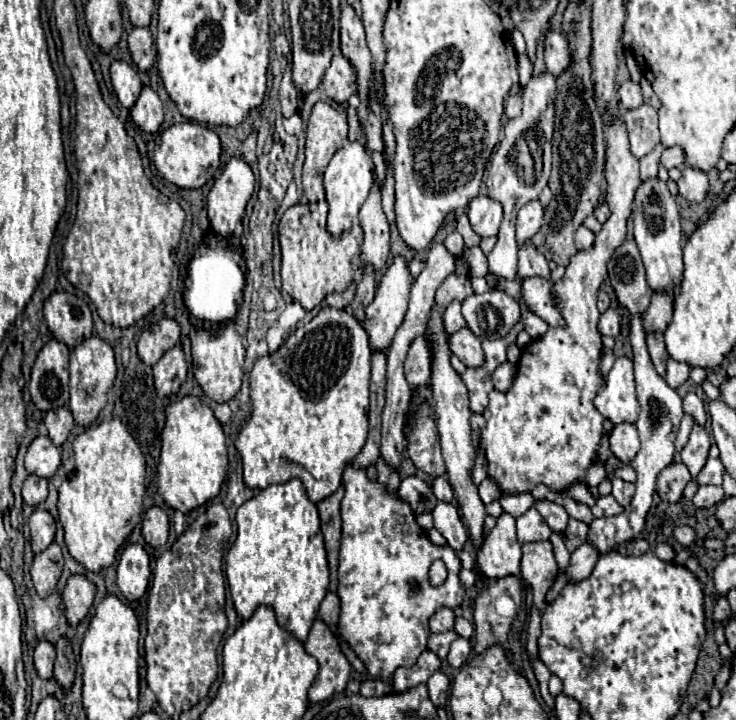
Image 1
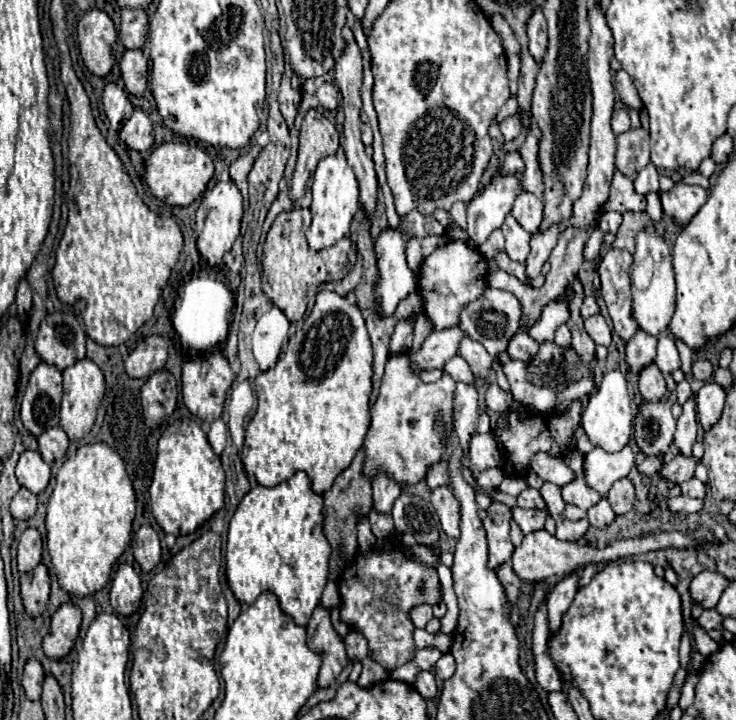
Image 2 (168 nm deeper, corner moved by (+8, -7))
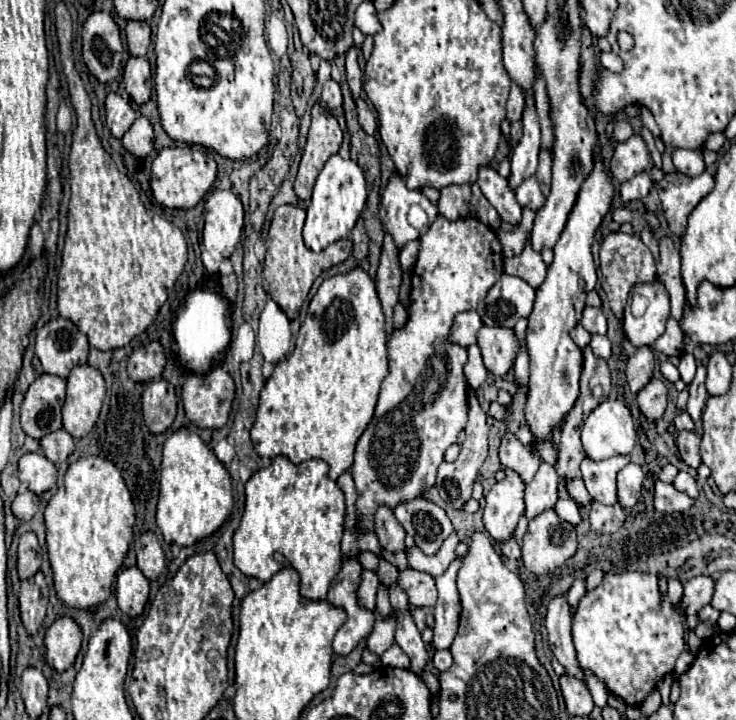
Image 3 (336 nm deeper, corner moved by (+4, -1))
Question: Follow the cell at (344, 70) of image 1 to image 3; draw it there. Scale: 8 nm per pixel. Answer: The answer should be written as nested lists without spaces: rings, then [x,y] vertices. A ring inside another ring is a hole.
[[[326,81],[324,83],[324,89],[322,89],[322,101],[330,107],[330,109],[336,109],[342,105],[342,91],[340,91],[340,85],[336,81]]]

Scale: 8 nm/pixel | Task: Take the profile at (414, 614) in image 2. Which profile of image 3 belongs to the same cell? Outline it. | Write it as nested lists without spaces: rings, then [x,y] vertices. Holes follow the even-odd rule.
[[[406,569],[400,571],[398,577],[398,585],[406,591],[408,601],[412,607],[430,607],[436,605],[436,587],[434,587],[434,579],[422,571],[414,571],[414,569]]]

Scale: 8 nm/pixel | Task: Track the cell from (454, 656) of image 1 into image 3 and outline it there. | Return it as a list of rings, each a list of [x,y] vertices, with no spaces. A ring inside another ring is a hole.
[[[436,651],[434,653],[434,657],[432,657],[432,663],[434,663],[434,667],[442,673],[442,671],[446,671],[446,669],[450,669],[450,665],[452,665],[452,653],[450,651]]]

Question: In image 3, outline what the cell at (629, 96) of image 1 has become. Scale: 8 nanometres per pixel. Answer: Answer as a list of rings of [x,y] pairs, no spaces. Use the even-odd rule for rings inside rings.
[[[618,119],[616,123],[614,123],[614,139],[616,141],[626,141],[628,137],[632,137],[634,135],[634,129],[630,127],[630,123],[626,121],[626,119]]]

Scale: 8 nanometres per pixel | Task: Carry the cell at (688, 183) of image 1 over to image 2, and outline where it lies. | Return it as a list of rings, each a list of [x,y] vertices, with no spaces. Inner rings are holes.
[[[676,183],[670,191],[660,193],[664,215],[672,217],[676,225],[686,225],[696,211],[706,203],[708,189],[698,185],[682,185]]]

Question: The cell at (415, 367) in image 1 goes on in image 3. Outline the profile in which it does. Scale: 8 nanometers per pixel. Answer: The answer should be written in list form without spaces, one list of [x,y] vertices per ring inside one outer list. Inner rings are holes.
[[[476,311],[458,313],[454,317],[454,325],[452,325],[452,333],[450,333],[448,341],[452,341],[452,345],[468,347],[468,345],[476,343],[476,333],[480,327],[482,327],[482,321]]]

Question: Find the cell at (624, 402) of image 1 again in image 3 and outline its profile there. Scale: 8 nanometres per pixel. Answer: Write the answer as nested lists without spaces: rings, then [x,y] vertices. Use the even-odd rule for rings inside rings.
[[[608,397],[586,419],[582,445],[590,459],[602,461],[612,455],[626,455],[636,443],[636,427],[624,401]]]

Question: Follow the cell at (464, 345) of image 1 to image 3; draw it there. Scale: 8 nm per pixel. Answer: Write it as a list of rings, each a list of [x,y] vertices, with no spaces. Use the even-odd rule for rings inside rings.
[[[482,327],[476,335],[476,343],[482,351],[486,369],[492,375],[504,377],[512,367],[518,351],[518,339],[514,331],[504,327]]]

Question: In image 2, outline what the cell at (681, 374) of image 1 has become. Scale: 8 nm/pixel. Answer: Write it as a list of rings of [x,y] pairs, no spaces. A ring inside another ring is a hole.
[[[668,333],[658,337],[658,355],[656,355],[654,363],[658,365],[658,369],[662,373],[672,373],[676,367],[680,367],[678,349],[674,345],[674,339]]]

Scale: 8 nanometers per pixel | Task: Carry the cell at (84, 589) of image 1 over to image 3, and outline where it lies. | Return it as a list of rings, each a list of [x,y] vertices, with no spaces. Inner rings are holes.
[[[70,615],[58,617],[46,629],[44,637],[44,647],[46,647],[44,657],[48,665],[52,665],[56,671],[66,671],[76,659],[80,643],[82,643],[82,629],[76,623],[76,619]]]

